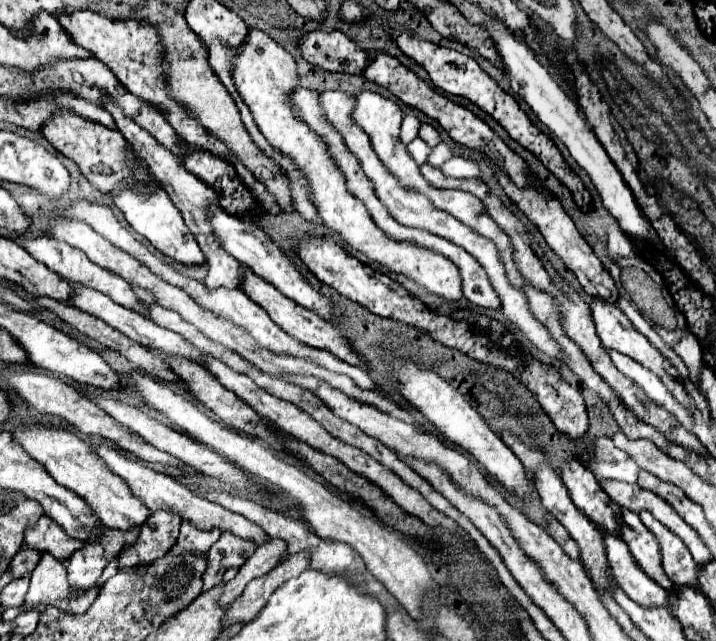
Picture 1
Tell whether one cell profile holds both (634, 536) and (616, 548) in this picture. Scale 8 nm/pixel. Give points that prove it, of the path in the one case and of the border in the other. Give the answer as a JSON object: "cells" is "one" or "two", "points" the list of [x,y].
{"cells":"two","points":[[620,536],[630,548],[632,557],[642,568],[642,571],[656,581],[660,587],[669,592]]}

